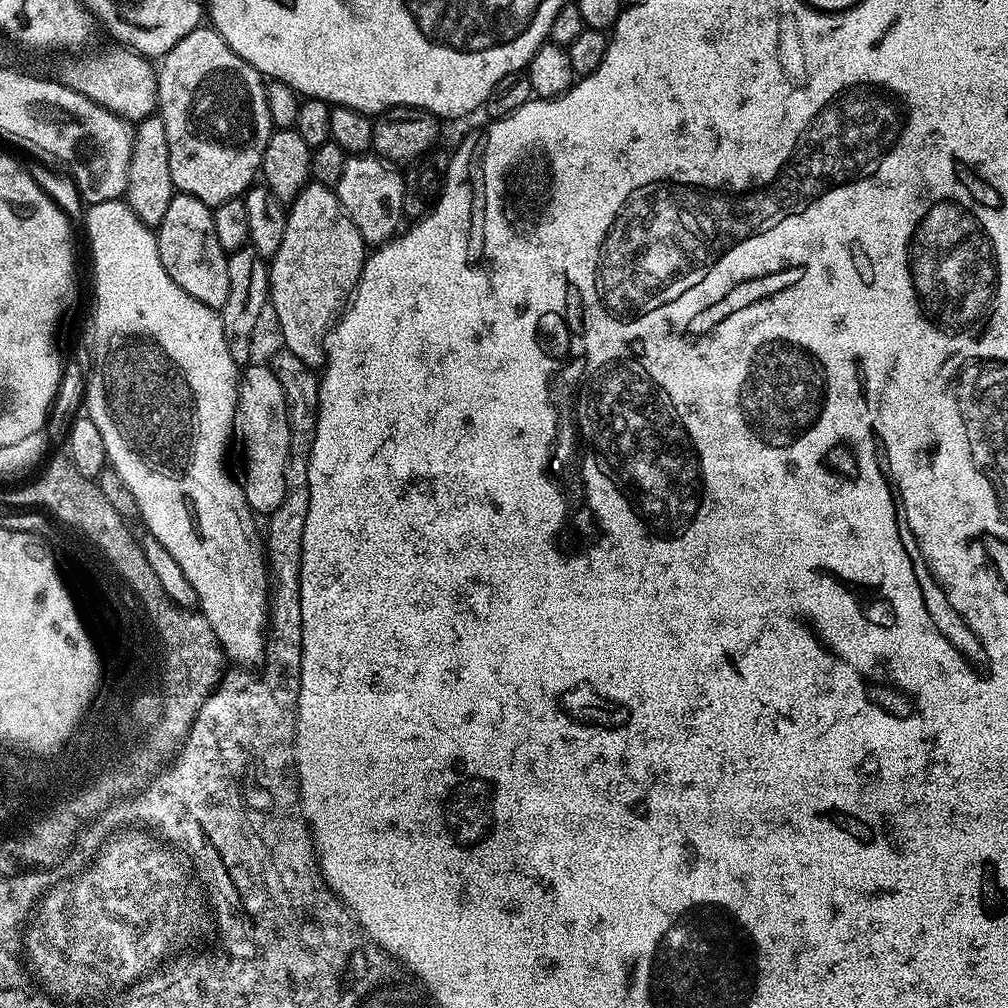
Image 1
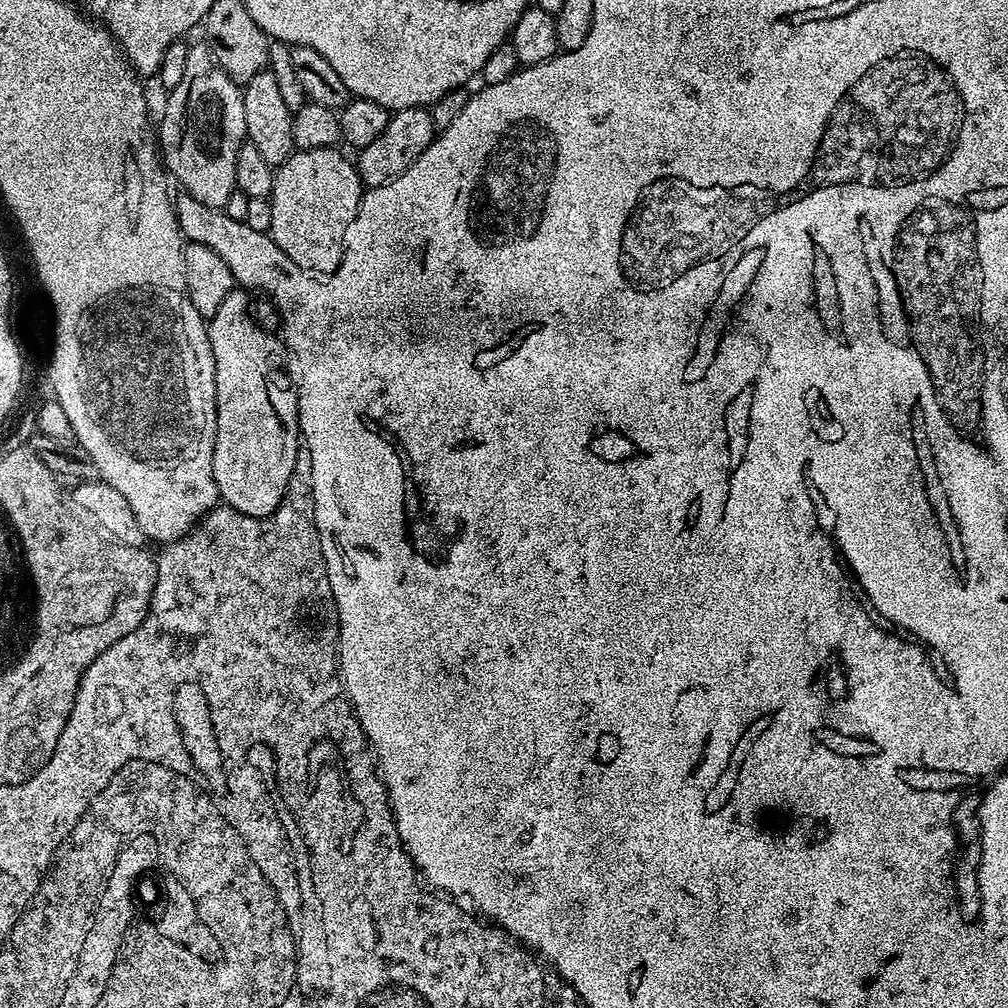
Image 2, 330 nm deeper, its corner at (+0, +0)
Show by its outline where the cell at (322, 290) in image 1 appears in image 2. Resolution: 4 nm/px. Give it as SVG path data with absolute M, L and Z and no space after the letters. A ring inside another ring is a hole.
M306 148L293 151L286 162L282 162L275 169L272 177L272 195L270 201L273 208L273 220L270 235L274 242L282 248L283 253L302 268L302 270L318 274L331 274L342 262L344 257L344 239L346 226L354 222L358 214L358 206L362 195L360 173L350 159L336 148Z

